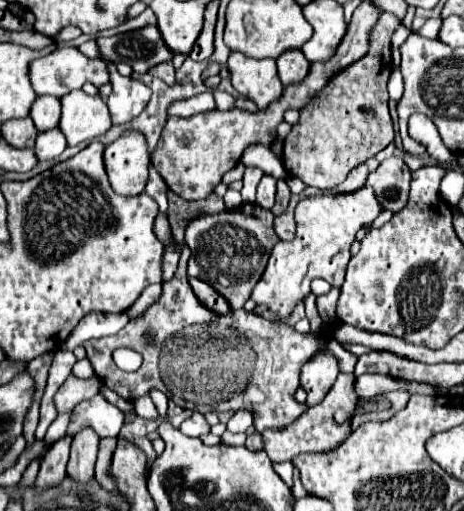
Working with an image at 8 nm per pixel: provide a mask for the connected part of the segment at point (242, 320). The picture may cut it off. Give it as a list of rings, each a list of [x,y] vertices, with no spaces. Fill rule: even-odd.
[[[183,245],[175,277],[171,281],[163,283],[161,299],[153,307],[149,307],[149,311],[143,317],[131,319],[117,335],[101,337],[101,339],[89,339],[89,341],[83,343],[83,347],[87,349],[87,357],[91,361],[91,367],[95,369],[97,377],[101,381],[105,381],[105,385],[109,381],[109,389],[113,389],[119,397],[135,401],[143,395],[149,395],[151,389],[159,389],[169,399],[179,397],[179,399],[185,399],[185,401],[191,401],[191,403],[209,405],[209,403],[227,401],[235,393],[241,393],[243,395],[243,407],[253,413],[255,429],[259,433],[263,433],[269,427],[281,429],[281,427],[293,423],[301,413],[307,411],[307,405],[297,403],[293,395],[299,387],[299,371],[301,371],[303,363],[307,363],[319,349],[323,349],[327,345],[327,349],[339,361],[339,371],[341,373],[353,373],[357,357],[353,353],[349,353],[347,349],[343,349],[335,339],[325,341],[321,335],[315,335],[315,333],[303,335],[303,333],[297,333],[293,327],[287,327],[285,323],[267,321],[267,319],[263,319],[255,313],[249,313],[245,309],[235,309],[227,315],[219,315],[219,313],[207,309],[201,301],[197,301],[197,297],[195,297],[195,293],[193,293],[193,289],[187,281],[189,255],[191,255],[191,249],[187,245]],[[117,347],[135,349],[137,353],[141,353],[143,355],[141,369],[135,371],[135,373],[121,371],[113,363],[113,357],[111,357]]]

